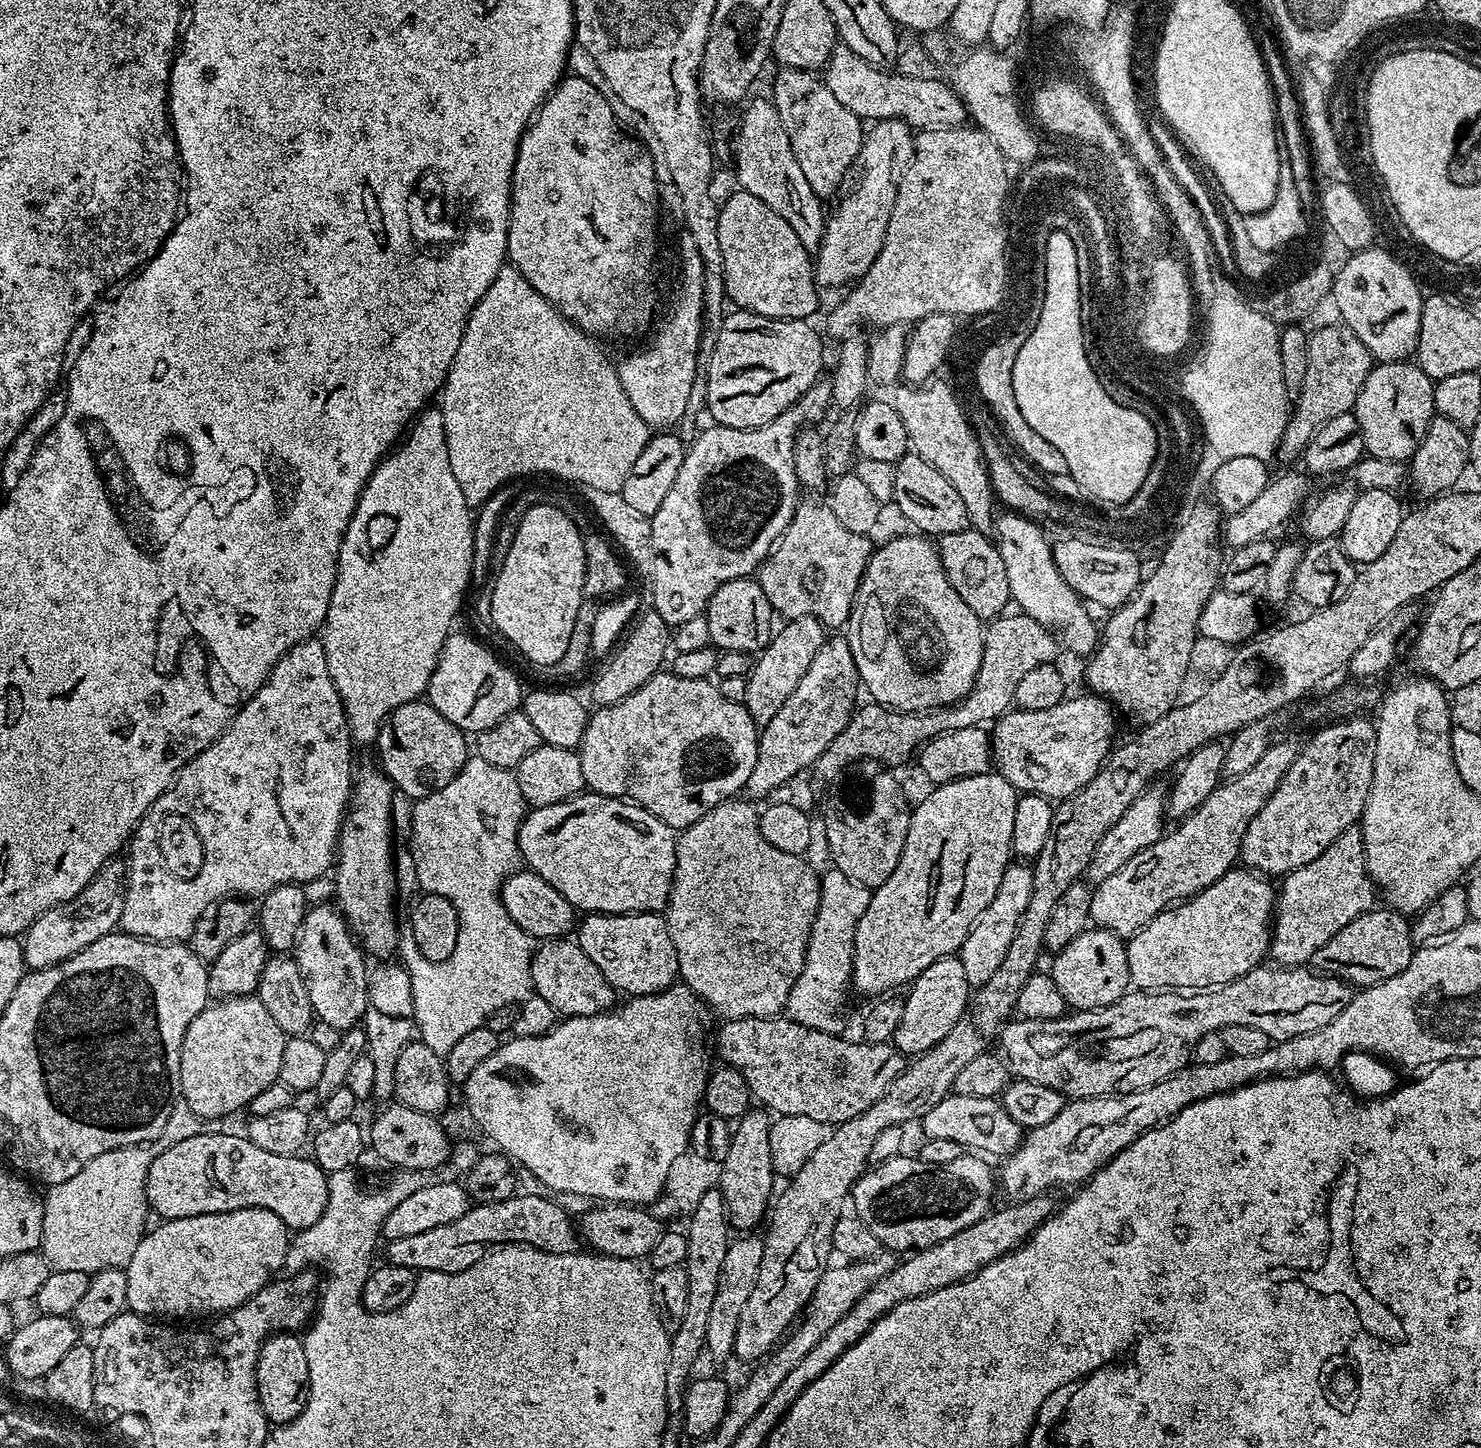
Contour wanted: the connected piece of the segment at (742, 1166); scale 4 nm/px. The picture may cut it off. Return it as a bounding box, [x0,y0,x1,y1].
[718,1108,776,1232]

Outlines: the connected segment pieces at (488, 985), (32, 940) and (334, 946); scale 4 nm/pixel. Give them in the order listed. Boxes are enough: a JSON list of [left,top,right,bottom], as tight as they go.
[[410,755,533,1058],[22,858,125,970],[294,905,368,1031]]

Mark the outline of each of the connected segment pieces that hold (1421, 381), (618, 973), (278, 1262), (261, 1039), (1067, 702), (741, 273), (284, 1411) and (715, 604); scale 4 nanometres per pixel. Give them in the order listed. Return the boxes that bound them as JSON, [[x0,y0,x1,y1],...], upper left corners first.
[[1354,360,1436,461],[574,912,680,997],[126,1208,290,1318],[180,995,285,1121],[990,695,1117,802],[718,190,820,320],[256,1332,310,1425],[706,579,774,654]]

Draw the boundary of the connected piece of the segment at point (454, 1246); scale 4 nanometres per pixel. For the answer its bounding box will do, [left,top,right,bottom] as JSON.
[387,1194,578,1272]

